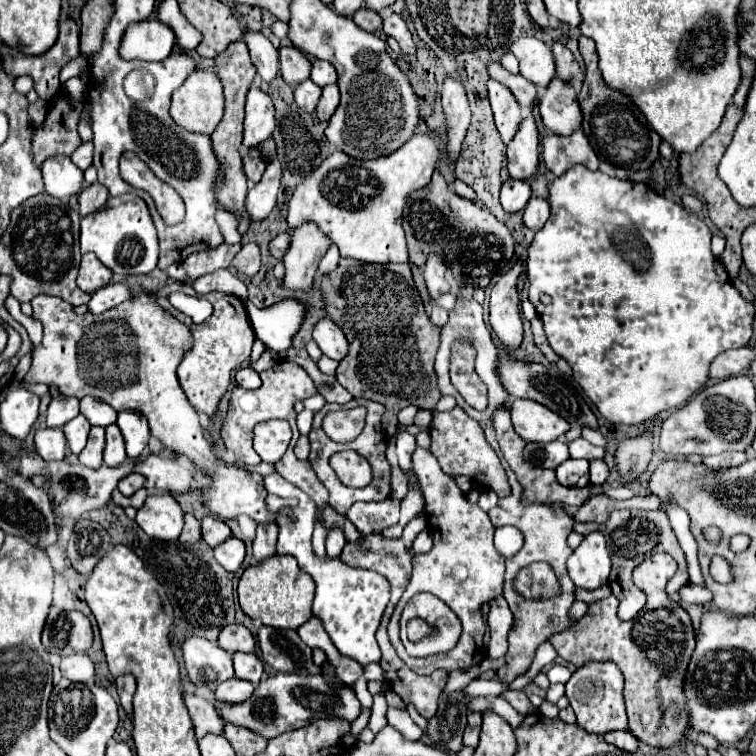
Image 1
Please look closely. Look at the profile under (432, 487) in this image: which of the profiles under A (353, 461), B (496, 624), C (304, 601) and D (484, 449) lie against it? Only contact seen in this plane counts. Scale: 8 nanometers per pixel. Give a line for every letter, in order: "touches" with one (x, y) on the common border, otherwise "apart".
A: apart
B: touches (486, 625)
C: apart
D: touches (439, 464)

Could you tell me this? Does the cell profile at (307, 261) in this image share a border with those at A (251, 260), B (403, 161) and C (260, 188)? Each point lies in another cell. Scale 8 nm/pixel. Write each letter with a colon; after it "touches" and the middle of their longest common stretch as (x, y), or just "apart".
A: apart
B: touches (317, 226)
C: apart

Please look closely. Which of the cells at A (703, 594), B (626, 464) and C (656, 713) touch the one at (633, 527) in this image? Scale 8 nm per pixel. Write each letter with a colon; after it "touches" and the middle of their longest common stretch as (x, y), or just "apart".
A: touches (681, 587)
B: apart
C: touches (667, 581)

